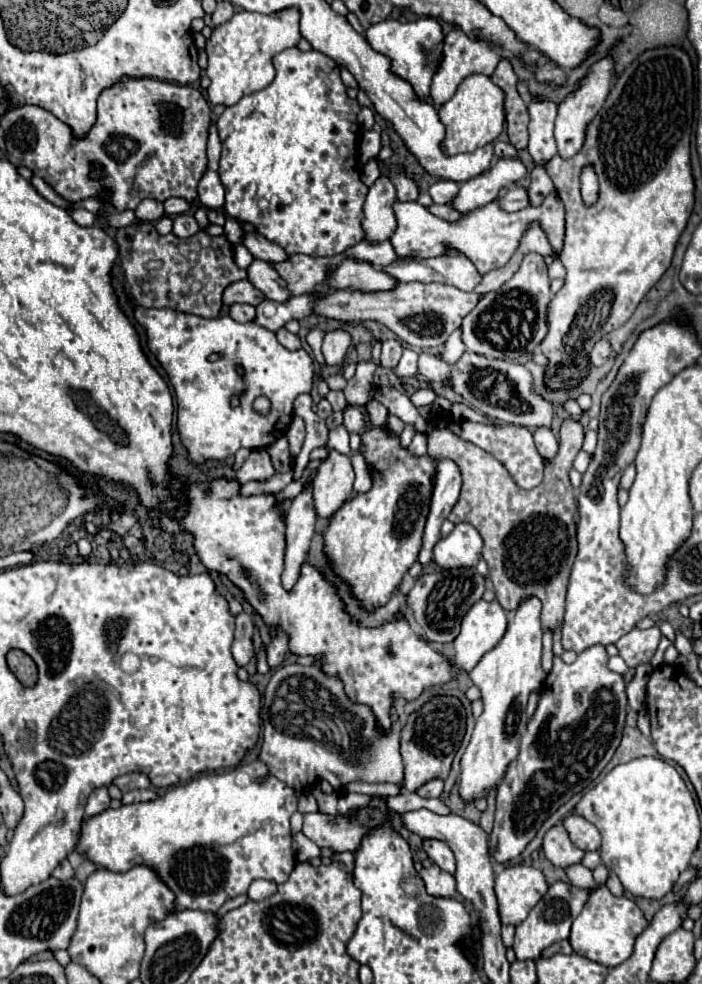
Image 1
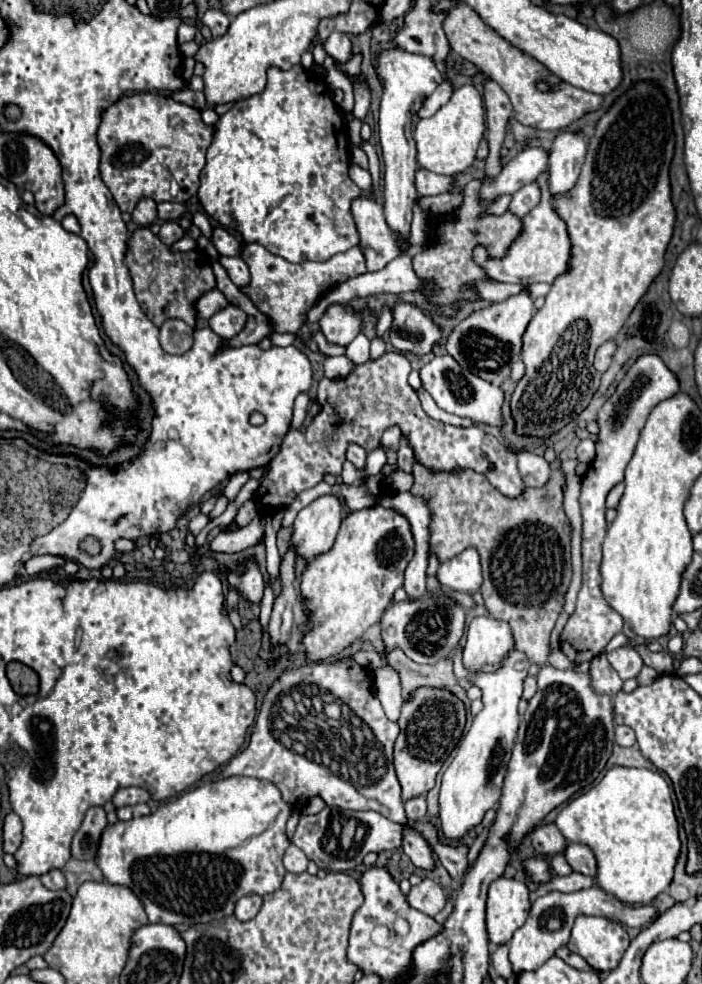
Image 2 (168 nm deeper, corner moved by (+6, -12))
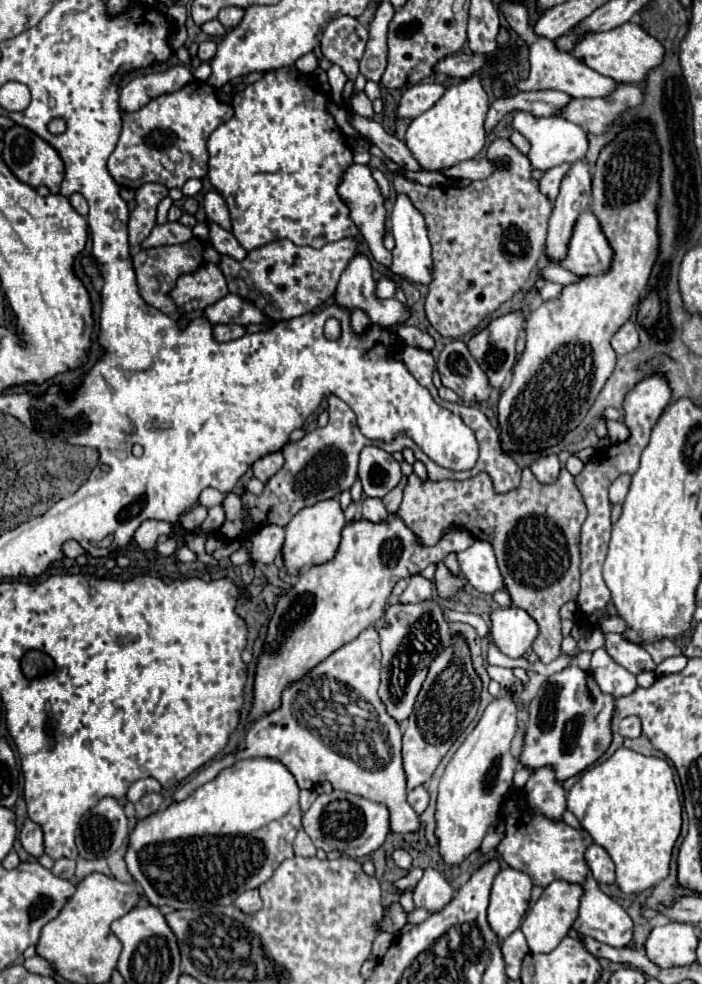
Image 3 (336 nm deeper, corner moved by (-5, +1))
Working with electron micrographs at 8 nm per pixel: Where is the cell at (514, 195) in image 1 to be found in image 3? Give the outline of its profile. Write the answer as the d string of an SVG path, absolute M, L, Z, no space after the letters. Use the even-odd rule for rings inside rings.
M558 165L558 167L552 167L546 171L546 175L540 179L540 191L544 195L548 195L552 201L560 189L560 181L568 175L568 169L570 165Z

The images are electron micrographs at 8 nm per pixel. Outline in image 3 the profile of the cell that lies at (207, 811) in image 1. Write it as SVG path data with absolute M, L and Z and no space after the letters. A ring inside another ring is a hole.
M276 759L236 761L188 799L136 823L128 837L128 871L156 907L232 905L238 895L268 881L284 859L294 857L292 841L302 817L298 791L292 773Z

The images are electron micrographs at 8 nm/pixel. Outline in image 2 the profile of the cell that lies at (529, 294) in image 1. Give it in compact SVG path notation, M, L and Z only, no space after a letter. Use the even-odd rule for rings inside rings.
M527 288L515 296L509 296L503 302L491 304L467 316L461 324L457 324L447 338L447 352L467 370L481 376L487 382L501 384L511 374L511 364L521 360L521 338L527 330L535 312L533 298Z

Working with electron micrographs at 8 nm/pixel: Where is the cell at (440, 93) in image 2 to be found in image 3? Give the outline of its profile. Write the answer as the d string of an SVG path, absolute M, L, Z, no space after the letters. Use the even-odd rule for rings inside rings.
M418 83L408 87L394 111L396 119L414 119L430 109L444 95L444 87L438 83Z

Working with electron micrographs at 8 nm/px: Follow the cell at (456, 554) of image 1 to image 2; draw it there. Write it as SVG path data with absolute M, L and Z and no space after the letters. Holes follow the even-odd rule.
M465 548L461 554L439 564L437 580L457 592L473 594L481 588L481 564L475 548Z

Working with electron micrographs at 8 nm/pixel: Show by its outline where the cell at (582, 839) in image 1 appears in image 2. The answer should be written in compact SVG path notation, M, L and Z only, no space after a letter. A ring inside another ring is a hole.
M571 842L571 844L567 846L567 850L565 850L565 858L567 858L569 866L571 866L575 872L589 874L589 876L595 876L595 874L597 874L595 854L591 852L589 846L579 844L579 842Z

